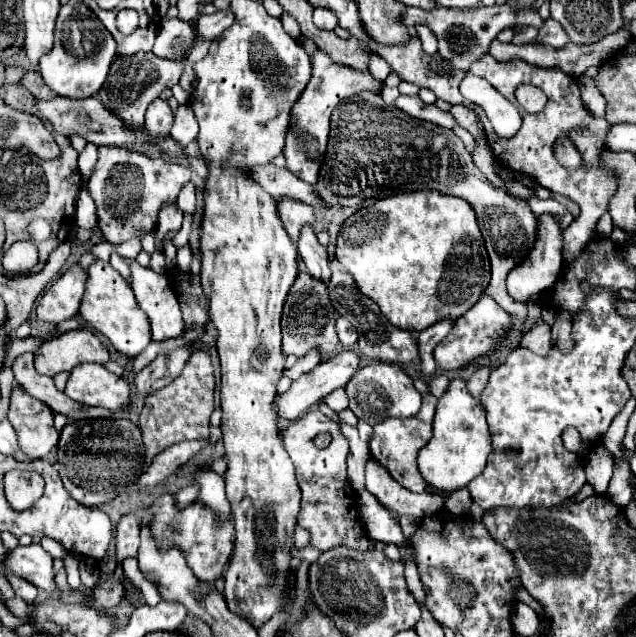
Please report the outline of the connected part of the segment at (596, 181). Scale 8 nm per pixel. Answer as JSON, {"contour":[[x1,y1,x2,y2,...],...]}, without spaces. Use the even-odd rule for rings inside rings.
{"contour":[[486,55,480,61,472,63,472,73,478,77,484,77,502,97,506,97,510,103,514,103,520,113,522,113,522,127,520,131,510,137,510,139,502,139,494,133,492,123,488,121,484,109,472,101,468,101,468,105,478,113,480,121,484,123,486,129,486,137,488,143,496,155,496,159,508,167,510,171,516,173,524,173,528,177,532,177,534,181,538,181,542,187,556,191,556,193,564,193,570,199,574,199,580,205,580,215,578,219,564,231,566,233,566,249,564,249,564,261,574,259,580,251,582,245,586,245,586,241,590,237,594,237,596,233,596,221,600,219,602,213,606,213,606,205,614,193,614,175,606,169,600,169,598,163,598,155,601,147,605,146,606,131,610,127,610,123,606,119,598,119,598,117,590,117,590,113,586,113,586,107,580,101,580,89,578,89,578,81,574,77,566,77,566,73,562,73,560,69,542,69,542,67,534,67,534,65,526,65,524,61,508,61,508,63,500,63,494,57],[522,83,530,83,540,87,546,97,548,103,546,107,536,113,530,115,526,113,516,97,514,97,514,89],[560,137,566,137,573,141,573,144,579,150,585,161,585,167,581,169,568,169,564,165,560,165,554,157,554,141,558,141]]}

